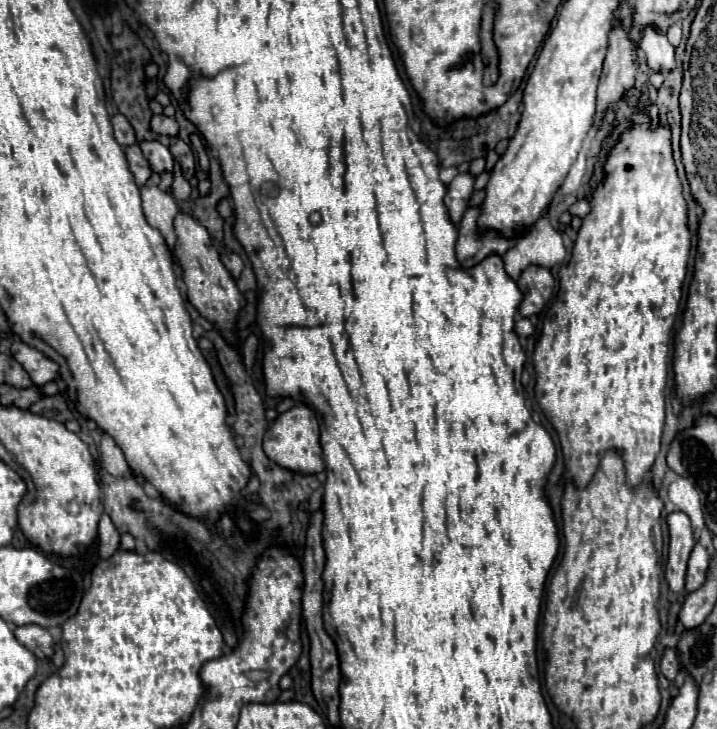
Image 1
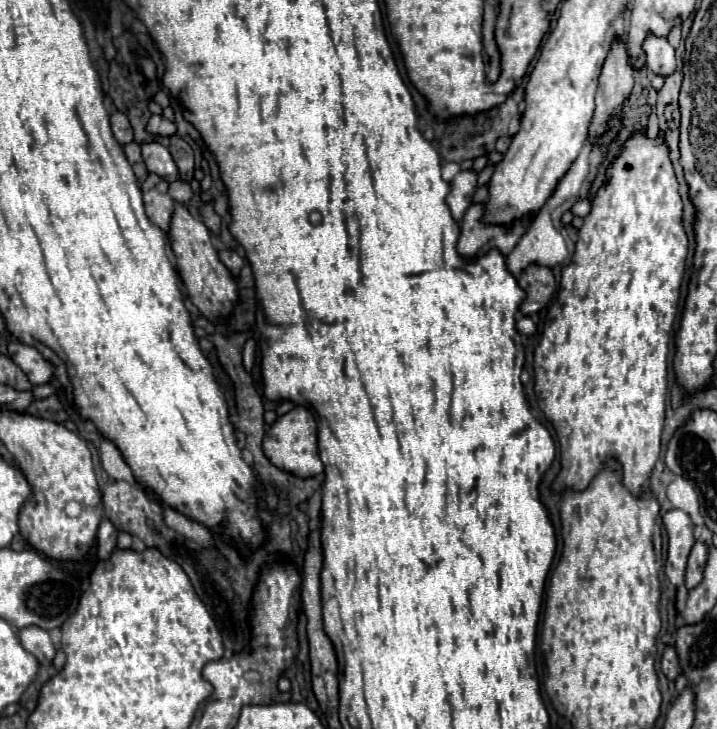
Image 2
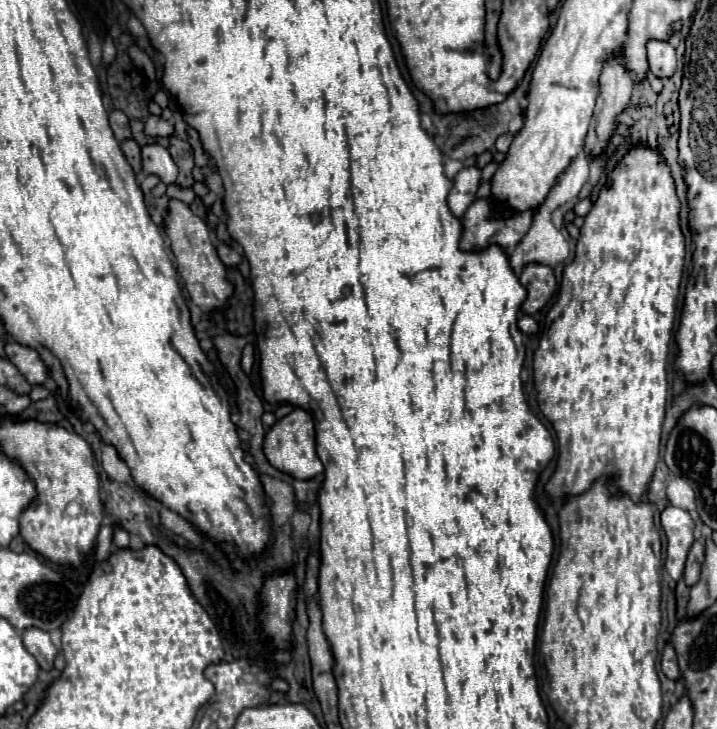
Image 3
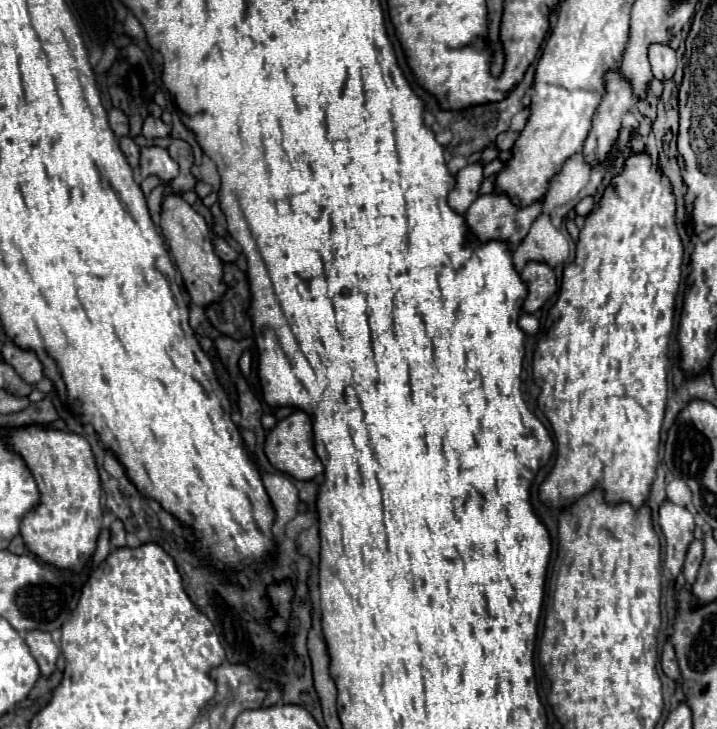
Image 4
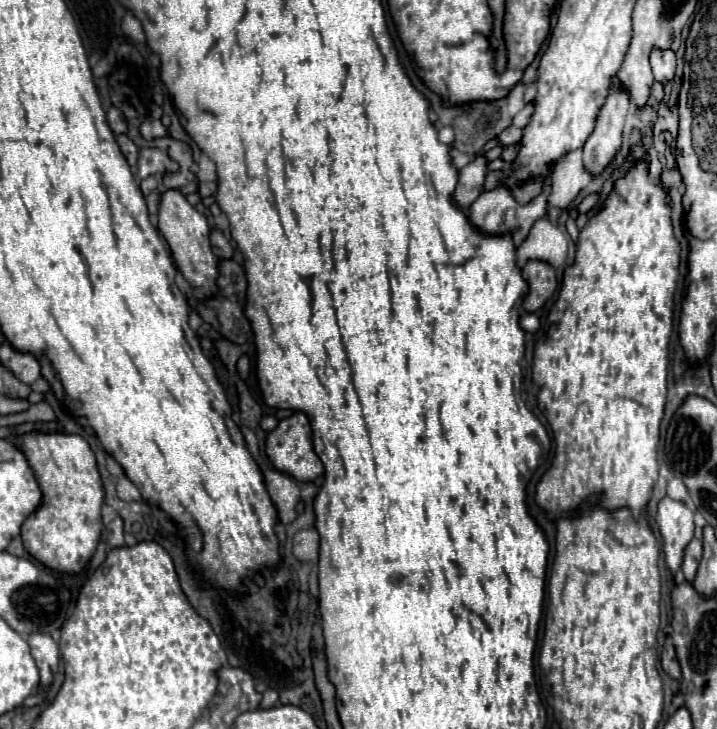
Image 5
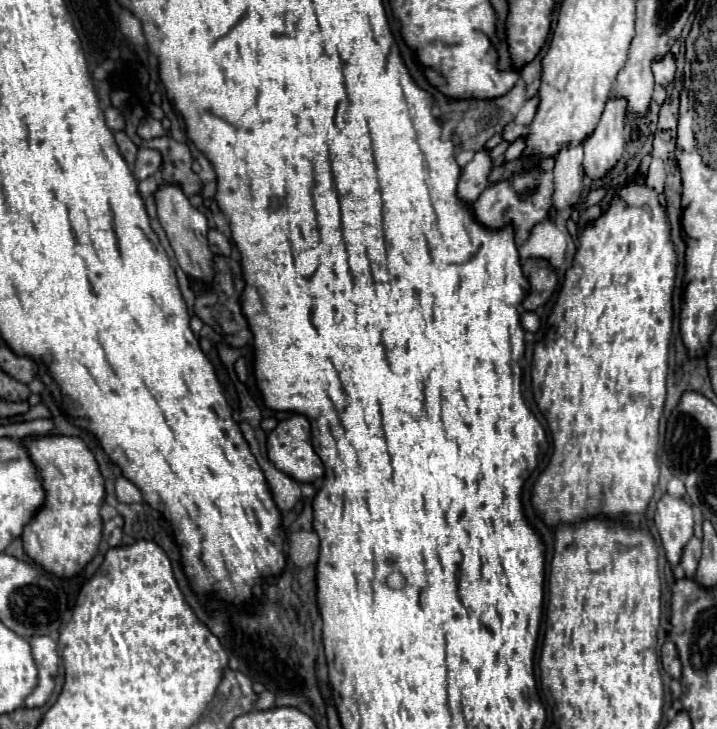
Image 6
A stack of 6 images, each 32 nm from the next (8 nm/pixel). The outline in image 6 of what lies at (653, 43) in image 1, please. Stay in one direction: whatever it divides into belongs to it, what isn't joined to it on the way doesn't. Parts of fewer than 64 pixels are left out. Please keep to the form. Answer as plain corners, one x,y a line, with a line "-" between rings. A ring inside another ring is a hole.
668,54
666,58
662,58
660,62
652,64
654,70
654,78
660,86
668,86
674,80
674,70
676,70
676,62
672,58
672,54

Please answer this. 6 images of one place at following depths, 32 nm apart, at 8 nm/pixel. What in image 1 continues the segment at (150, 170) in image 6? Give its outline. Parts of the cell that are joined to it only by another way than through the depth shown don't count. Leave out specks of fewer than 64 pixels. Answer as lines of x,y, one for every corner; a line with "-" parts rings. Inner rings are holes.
158,140
150,142
140,142
142,154
148,160
152,172
162,174
162,172
174,172
174,158
166,146
162,146

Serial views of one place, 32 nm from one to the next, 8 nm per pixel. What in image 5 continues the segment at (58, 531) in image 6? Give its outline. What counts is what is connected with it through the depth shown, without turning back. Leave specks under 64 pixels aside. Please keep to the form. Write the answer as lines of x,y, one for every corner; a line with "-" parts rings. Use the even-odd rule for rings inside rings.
32,432
20,436
18,446
26,454
44,492
42,506
22,524
24,548
30,556
54,572
78,574
94,556
104,528
100,514
104,488
96,458
88,442
76,434

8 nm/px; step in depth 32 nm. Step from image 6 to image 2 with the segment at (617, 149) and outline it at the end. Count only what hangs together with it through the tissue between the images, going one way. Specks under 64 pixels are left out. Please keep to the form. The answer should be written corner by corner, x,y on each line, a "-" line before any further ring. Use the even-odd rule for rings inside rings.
618,42
610,50
604,62
602,74
600,74
596,110
594,110
594,118
592,118
590,132
588,132
590,142
596,142
608,130
608,120
628,100
632,86
634,86
634,68
628,60
626,44

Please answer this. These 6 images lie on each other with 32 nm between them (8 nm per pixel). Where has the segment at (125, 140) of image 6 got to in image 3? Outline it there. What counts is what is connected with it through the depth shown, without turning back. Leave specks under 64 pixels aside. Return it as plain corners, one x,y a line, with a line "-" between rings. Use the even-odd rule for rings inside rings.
126,140
120,144
122,152
126,154
126,160
130,162
130,166
134,168
134,172
142,170
142,162
140,162
140,146
134,140

